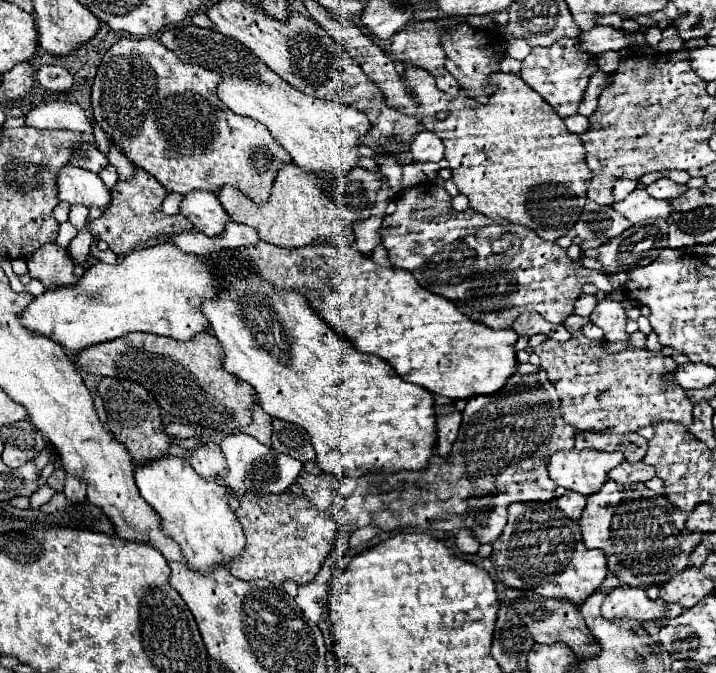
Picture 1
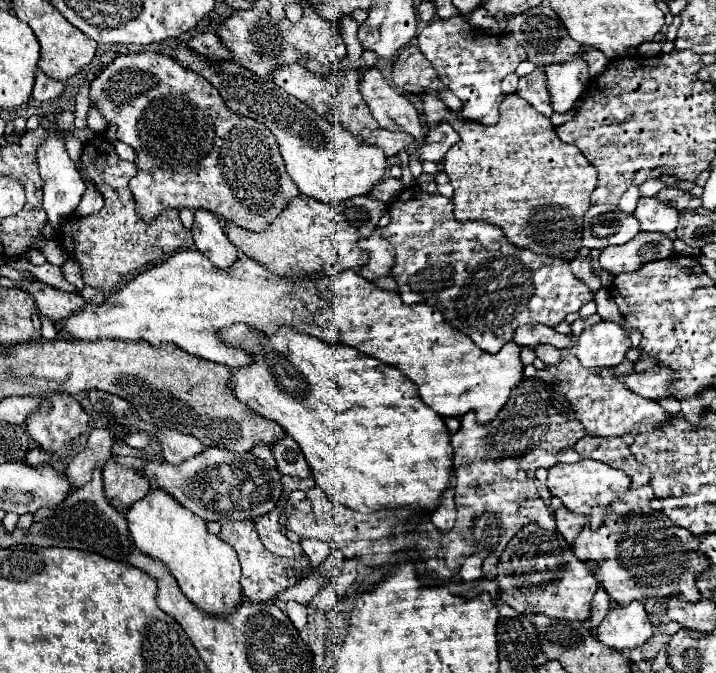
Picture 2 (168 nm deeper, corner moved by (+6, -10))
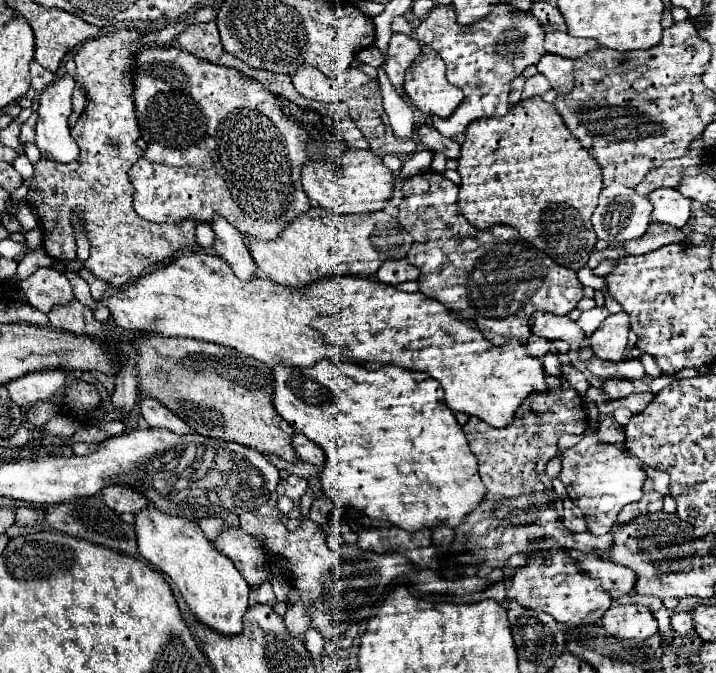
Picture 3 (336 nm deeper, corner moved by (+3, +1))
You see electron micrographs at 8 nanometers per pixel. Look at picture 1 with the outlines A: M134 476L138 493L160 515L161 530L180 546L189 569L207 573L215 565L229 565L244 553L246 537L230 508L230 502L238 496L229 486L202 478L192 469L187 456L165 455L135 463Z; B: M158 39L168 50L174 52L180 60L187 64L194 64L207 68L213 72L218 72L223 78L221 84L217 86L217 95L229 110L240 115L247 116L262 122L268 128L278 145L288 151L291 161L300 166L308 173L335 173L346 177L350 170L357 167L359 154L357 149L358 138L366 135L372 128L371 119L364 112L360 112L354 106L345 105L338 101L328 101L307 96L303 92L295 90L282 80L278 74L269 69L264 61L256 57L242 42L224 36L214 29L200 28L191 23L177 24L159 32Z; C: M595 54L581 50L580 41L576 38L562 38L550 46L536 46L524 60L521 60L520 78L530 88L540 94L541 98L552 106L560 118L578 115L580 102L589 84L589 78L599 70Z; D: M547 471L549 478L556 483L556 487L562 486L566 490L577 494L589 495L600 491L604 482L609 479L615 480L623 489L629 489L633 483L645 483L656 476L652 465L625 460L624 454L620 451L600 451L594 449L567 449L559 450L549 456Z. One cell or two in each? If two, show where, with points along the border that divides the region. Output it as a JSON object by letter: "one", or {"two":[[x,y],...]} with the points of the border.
{"A":"one","B":"one","C":"one","D":{"two":[[624,460],[607,474],[609,478]]}}

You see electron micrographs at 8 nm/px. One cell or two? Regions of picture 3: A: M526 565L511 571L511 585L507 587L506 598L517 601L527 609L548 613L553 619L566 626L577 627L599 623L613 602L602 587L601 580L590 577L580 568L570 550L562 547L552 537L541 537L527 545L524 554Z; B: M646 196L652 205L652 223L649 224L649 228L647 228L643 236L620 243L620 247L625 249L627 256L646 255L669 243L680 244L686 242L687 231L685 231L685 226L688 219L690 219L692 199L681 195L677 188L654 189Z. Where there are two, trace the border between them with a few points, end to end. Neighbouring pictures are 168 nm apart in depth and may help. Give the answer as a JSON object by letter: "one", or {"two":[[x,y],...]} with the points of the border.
{"A":"one","B":{"two":[[652,222],[668,223],[674,227],[684,229]]}}

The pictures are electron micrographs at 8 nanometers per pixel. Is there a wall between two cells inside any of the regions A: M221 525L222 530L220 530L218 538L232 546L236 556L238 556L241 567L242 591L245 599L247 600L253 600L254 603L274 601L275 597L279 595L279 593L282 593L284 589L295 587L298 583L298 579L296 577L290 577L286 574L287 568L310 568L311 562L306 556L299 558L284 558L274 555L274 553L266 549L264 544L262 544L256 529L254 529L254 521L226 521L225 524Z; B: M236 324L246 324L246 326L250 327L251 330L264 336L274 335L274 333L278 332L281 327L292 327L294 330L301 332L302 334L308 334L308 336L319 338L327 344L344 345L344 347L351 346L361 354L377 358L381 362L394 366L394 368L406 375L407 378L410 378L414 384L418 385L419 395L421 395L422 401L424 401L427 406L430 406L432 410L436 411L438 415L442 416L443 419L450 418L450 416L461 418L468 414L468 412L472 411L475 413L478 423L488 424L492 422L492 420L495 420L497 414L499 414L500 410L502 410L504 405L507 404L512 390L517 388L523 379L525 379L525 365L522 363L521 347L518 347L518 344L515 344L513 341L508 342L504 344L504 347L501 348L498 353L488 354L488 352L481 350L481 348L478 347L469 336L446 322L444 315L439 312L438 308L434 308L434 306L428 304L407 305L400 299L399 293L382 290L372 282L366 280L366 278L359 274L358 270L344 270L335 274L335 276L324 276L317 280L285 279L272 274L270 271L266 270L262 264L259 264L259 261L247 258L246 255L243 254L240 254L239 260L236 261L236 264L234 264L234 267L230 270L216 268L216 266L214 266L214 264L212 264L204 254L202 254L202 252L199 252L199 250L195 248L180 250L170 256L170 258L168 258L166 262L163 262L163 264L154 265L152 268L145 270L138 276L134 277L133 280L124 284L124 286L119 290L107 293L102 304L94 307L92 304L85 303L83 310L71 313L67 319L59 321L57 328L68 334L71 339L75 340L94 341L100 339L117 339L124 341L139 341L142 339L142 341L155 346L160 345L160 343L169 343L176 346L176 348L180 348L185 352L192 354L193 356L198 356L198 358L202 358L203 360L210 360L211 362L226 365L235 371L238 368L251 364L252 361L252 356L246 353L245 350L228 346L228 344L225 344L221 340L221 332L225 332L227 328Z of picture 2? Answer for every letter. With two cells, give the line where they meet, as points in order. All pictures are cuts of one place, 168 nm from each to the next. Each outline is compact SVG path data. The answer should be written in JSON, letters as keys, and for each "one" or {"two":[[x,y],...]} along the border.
{"A":"one","B":"one"}

